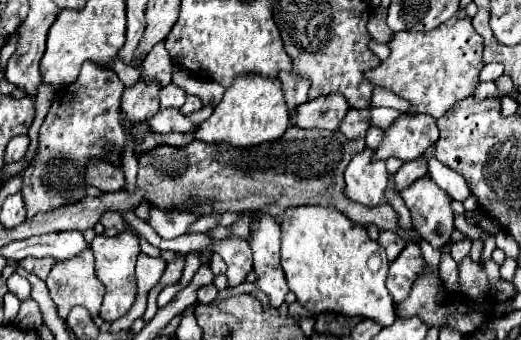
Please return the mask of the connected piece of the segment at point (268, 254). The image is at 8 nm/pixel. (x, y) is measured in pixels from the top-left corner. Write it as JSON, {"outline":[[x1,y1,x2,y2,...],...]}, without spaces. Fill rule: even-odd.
{"outline":[[258,214,254,226,252,226,252,238,250,238,250,248,252,248,252,254,254,254,254,272,256,272,256,282,248,282,240,284,236,287,228,287,219,291,213,304,218,304,230,296,236,294,251,293,260,290,268,296,268,304,272,308,278,308,282,302,284,302,284,296,288,294,288,286,286,286,286,276,282,272,282,266,280,266,280,224,274,216,270,214]]}

